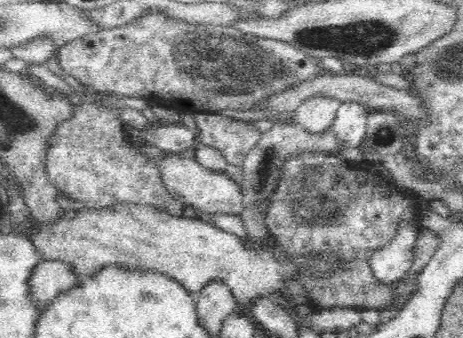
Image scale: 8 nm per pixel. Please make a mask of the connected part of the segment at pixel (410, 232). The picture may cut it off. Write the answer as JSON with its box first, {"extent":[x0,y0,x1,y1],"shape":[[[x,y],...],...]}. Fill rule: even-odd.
{"extent":[370,219,421,284],"shape":[[[415,219],[401,221],[392,242],[373,252],[370,267],[377,280],[391,284],[406,276],[413,264],[413,248],[420,229],[421,226]]]}

